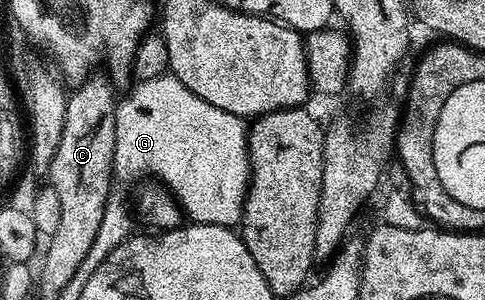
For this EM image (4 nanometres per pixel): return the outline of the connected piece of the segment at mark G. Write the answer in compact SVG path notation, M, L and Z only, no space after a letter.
M172 75L148 79L147 81L138 81L135 89L125 98L119 100L118 110L116 111L116 147L114 148L114 176L120 182L122 181L138 181L141 177L146 177L151 173L155 182L161 183L169 192L173 193L183 214L191 222L200 225L225 225L234 227L241 222L242 208L246 202L246 195L250 187L250 143L248 140L248 125L245 120L236 115L232 115L228 111L220 111L220 107L212 107L212 103L208 103L204 99L200 99L200 95L196 95L192 91L188 91L188 87L184 87L184 83L180 83L180 79L176 79Z

